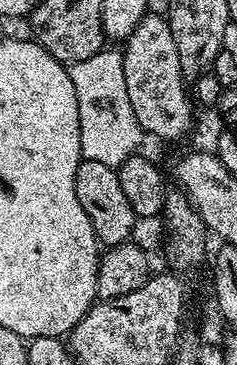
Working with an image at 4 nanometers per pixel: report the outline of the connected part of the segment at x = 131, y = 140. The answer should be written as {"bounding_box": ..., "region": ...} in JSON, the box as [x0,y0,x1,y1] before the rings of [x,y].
{"bounding_box":[68,50,146,169],"region":[[[105,50],[68,68],[78,94],[78,126],[80,127],[80,154],[90,162],[102,162],[119,169],[122,162],[137,155],[140,139],[146,133],[140,128],[138,118],[130,104],[123,74],[123,58],[119,51]]]}

